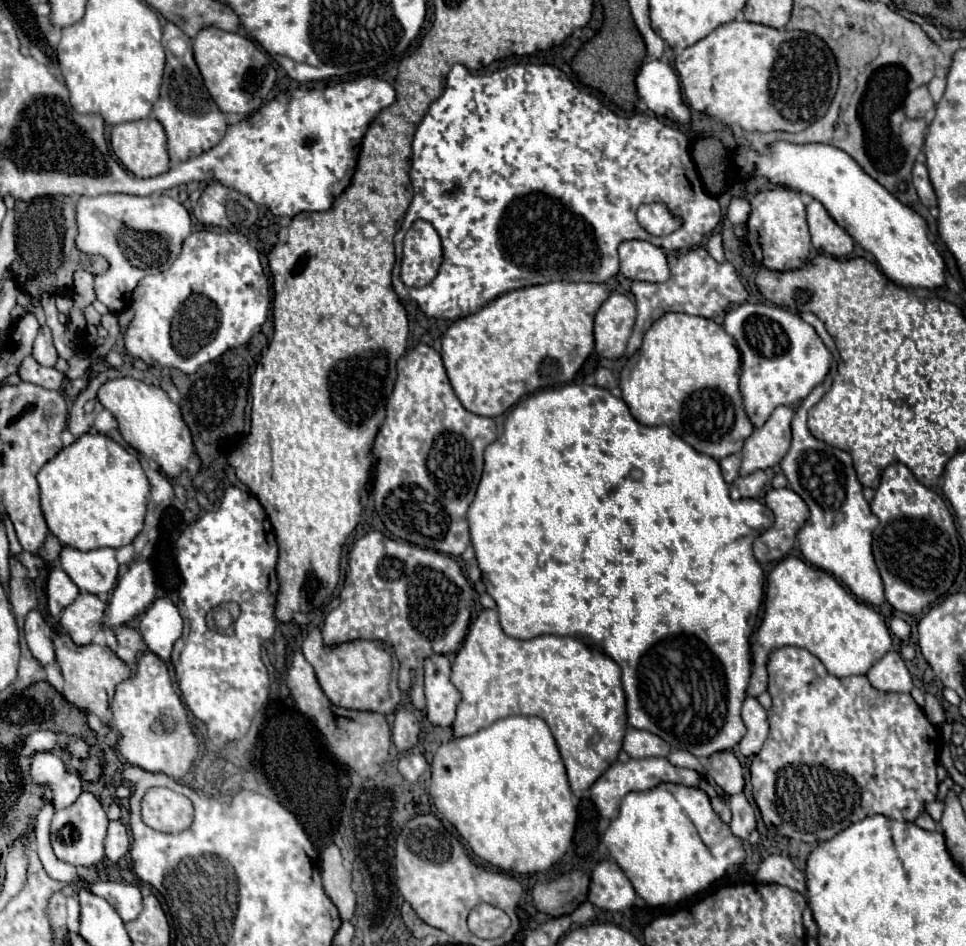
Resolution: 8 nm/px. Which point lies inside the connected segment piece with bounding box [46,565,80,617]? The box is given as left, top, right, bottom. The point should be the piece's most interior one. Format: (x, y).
(61, 591)

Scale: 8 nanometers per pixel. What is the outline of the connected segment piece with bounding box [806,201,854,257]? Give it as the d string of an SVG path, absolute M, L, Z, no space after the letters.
M812 201L806 207L808 213L808 227L812 235L812 245L828 255L844 257L852 253L854 241L852 237L828 215L828 211L822 207L822 203Z

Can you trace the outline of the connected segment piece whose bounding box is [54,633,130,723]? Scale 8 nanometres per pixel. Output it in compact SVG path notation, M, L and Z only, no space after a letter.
M56 633L54 637L54 651L56 651L56 661L62 669L64 677L64 697L68 703L76 705L78 709L84 709L88 713L100 715L104 723L110 723L112 711L108 707L108 693L106 689L116 689L118 683L122 683L126 677L130 677L130 669L126 667L124 661L120 661L108 647L88 643L88 645L74 645L68 641L66 633Z

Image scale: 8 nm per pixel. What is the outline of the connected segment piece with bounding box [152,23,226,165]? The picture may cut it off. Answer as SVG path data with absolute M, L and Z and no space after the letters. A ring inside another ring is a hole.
M168 23L162 33L162 45L166 49L168 67L164 71L162 91L160 91L158 101L154 103L152 113L166 131L170 161L172 161L172 165L176 165L176 163L188 161L190 157L202 155L202 153L206 153L206 149L212 149L214 145L218 145L218 141L226 133L226 121L224 121L224 113L212 101L212 97L202 81L202 75L200 75L198 65L192 55L192 39L186 37L174 23ZM172 39L182 39L188 45L182 55L176 55L174 51L168 49L168 43Z

